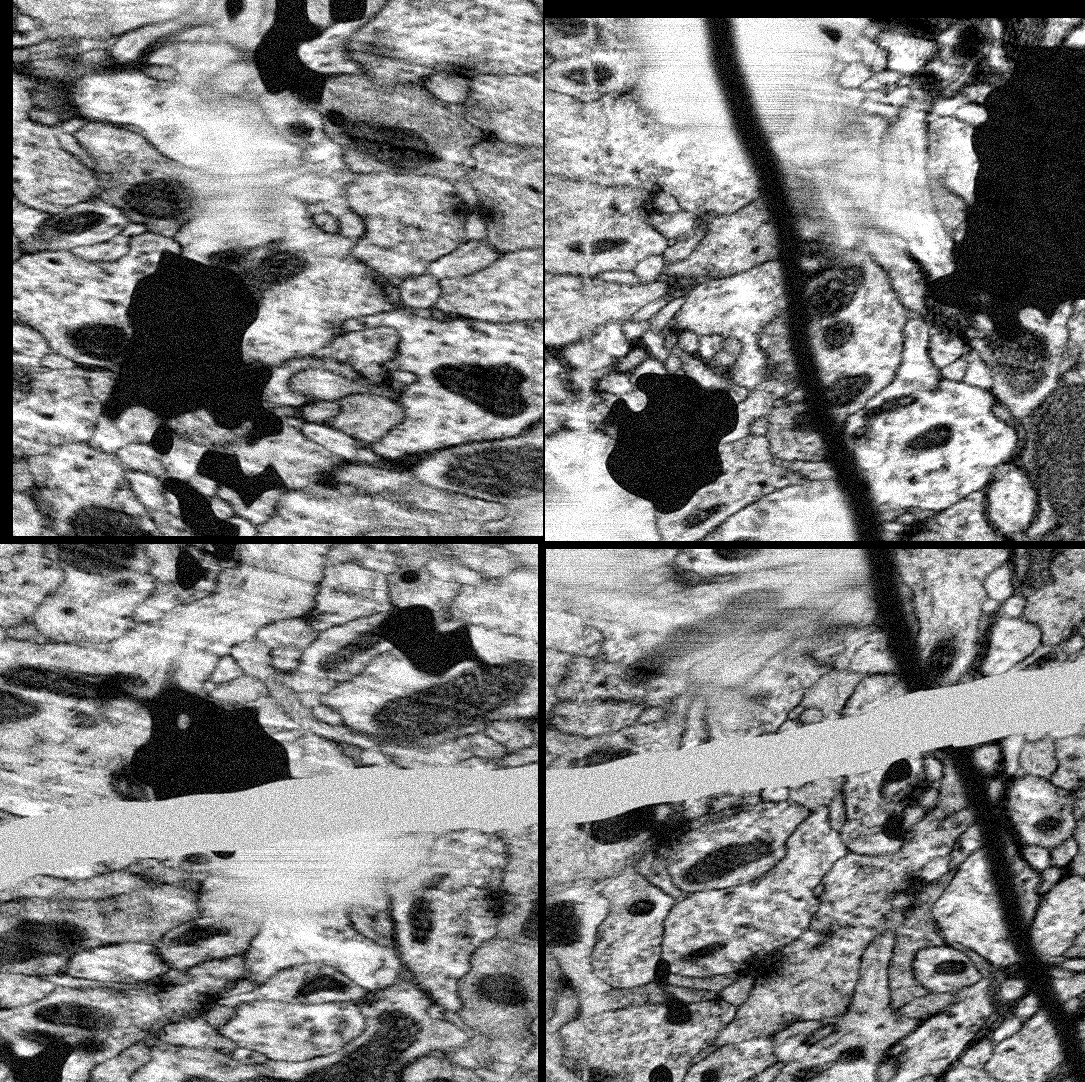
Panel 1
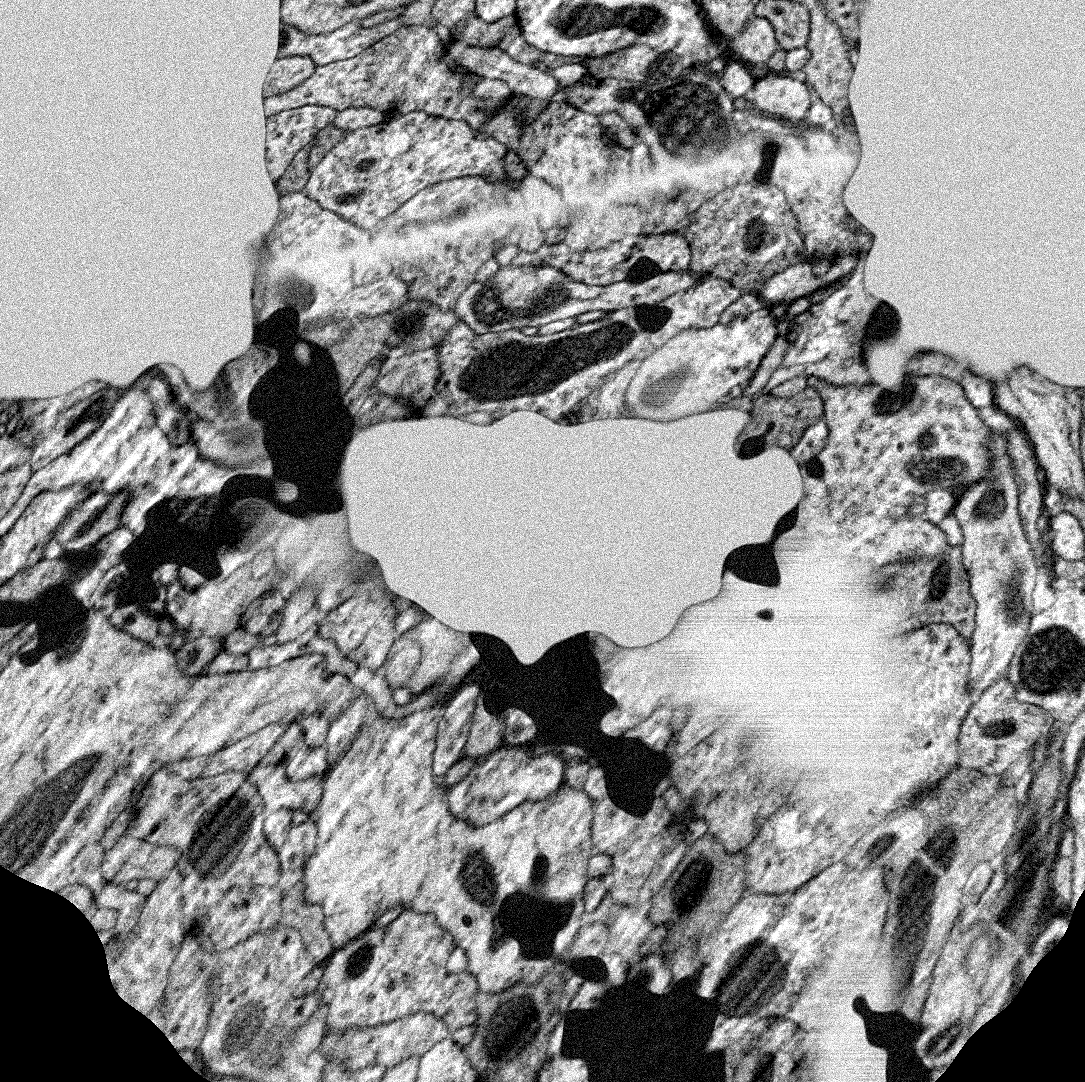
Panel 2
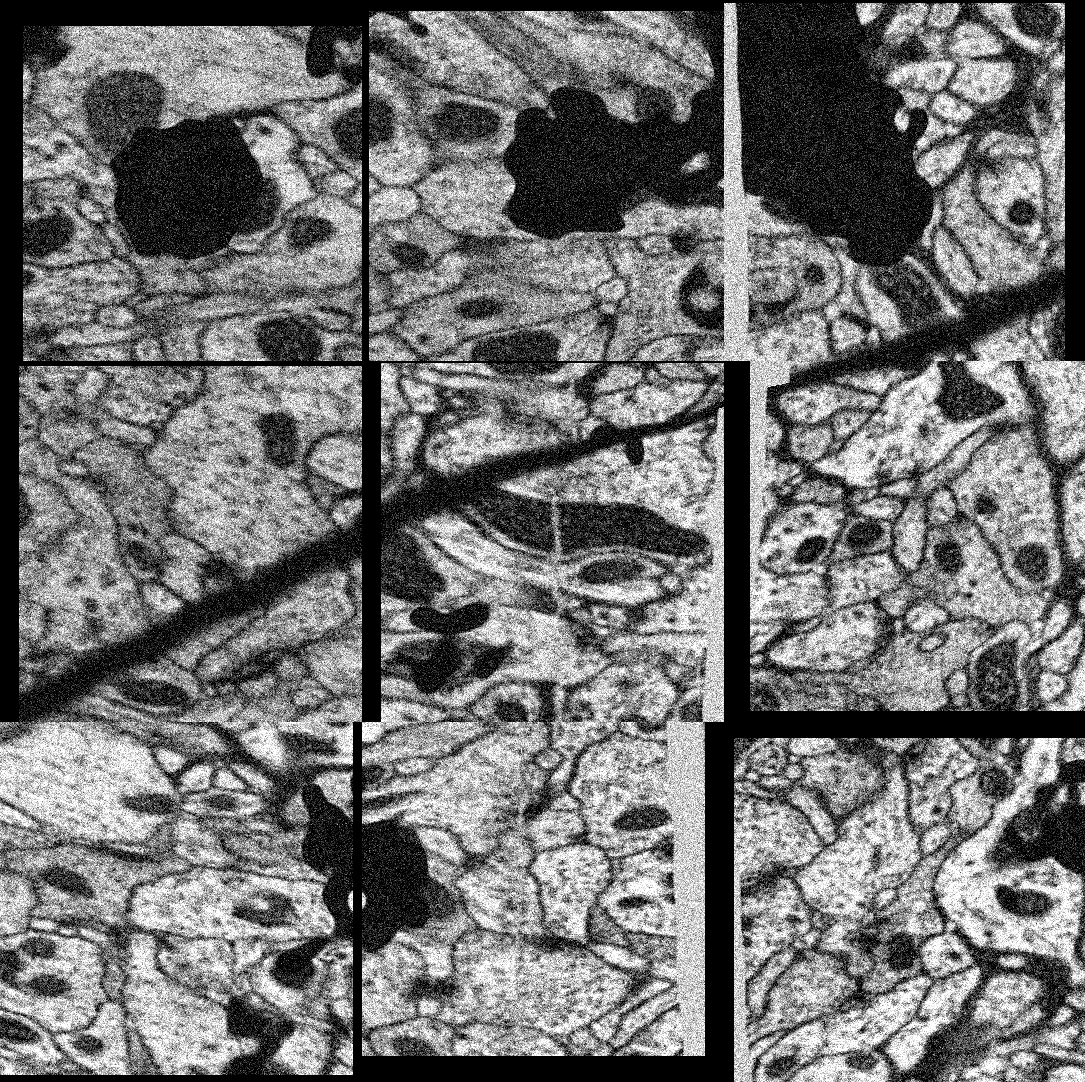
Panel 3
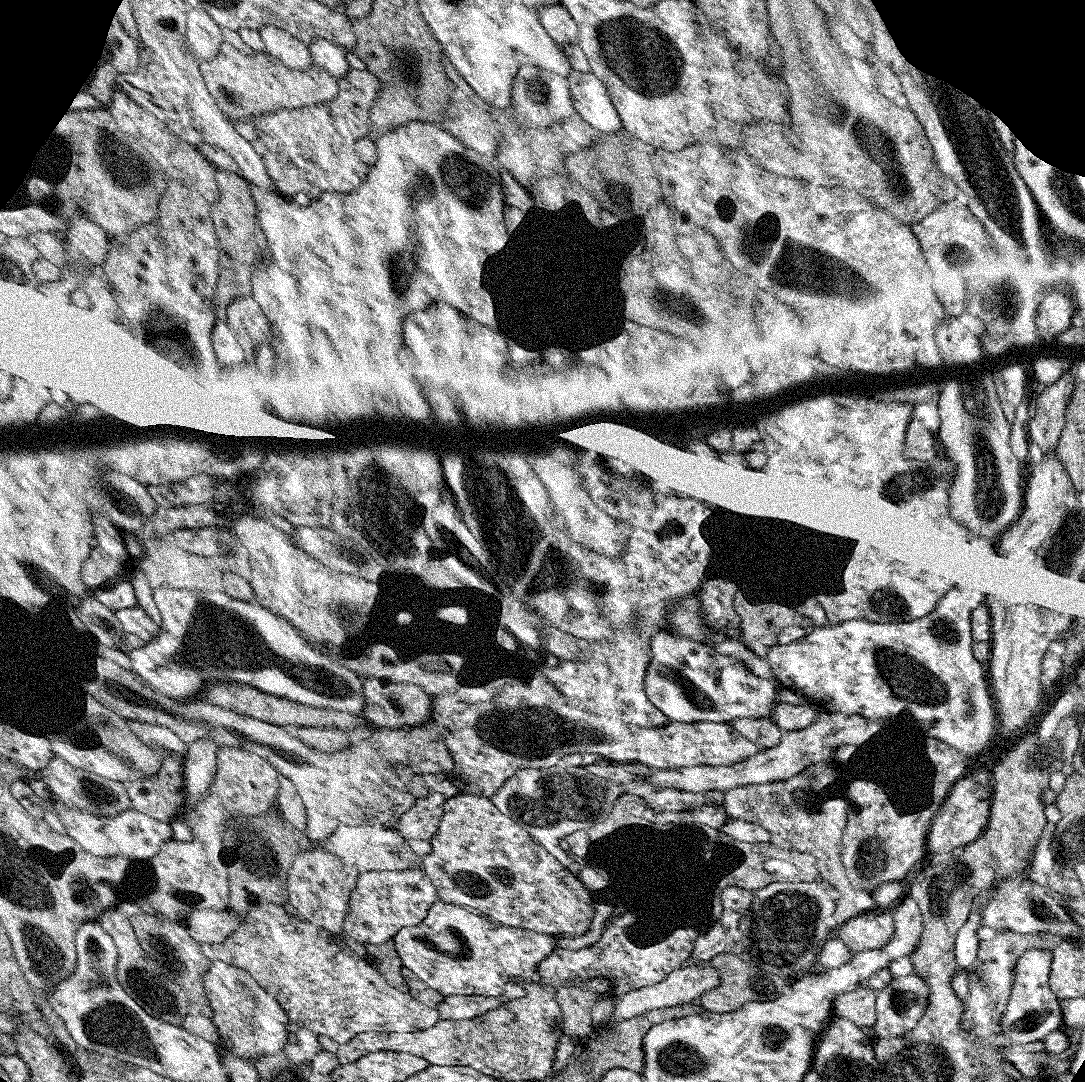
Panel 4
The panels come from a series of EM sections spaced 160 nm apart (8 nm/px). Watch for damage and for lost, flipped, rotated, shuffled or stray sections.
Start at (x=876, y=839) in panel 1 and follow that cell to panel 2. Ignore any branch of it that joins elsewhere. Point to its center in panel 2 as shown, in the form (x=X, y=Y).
(x=540, y=85)

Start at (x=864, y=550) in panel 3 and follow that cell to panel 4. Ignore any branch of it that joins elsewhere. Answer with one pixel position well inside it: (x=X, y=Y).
(x=763, y=732)

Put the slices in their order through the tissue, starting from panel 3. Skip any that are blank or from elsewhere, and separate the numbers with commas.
3, 4, 2, 1

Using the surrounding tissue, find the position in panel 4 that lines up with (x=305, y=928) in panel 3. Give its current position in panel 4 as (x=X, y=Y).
(x=132, y=781)

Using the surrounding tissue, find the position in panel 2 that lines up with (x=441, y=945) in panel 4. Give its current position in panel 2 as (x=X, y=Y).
(x=353, y=176)

